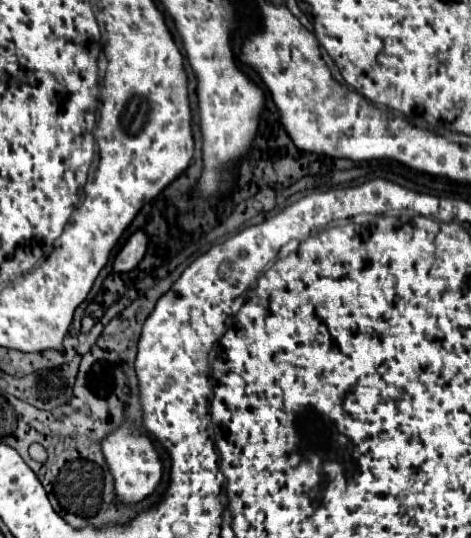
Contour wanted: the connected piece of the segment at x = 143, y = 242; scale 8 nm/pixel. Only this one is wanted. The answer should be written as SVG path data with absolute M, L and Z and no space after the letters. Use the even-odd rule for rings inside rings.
M136 231L124 245L122 249L118 251L116 259L114 259L114 271L116 273L128 273L132 271L144 257L148 249L148 235L146 231Z

